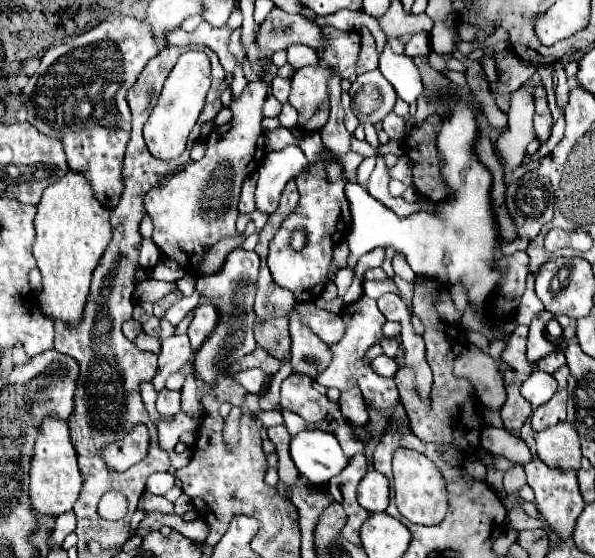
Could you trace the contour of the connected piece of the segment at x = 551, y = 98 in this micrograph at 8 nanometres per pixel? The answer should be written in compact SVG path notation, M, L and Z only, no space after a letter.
M541 66L537 69L537 71L540 75L541 82L546 89L548 105L554 118L554 122L556 122L560 116L560 112L556 105L556 99L554 94L555 90L555 86L553 84L554 69L552 66Z

